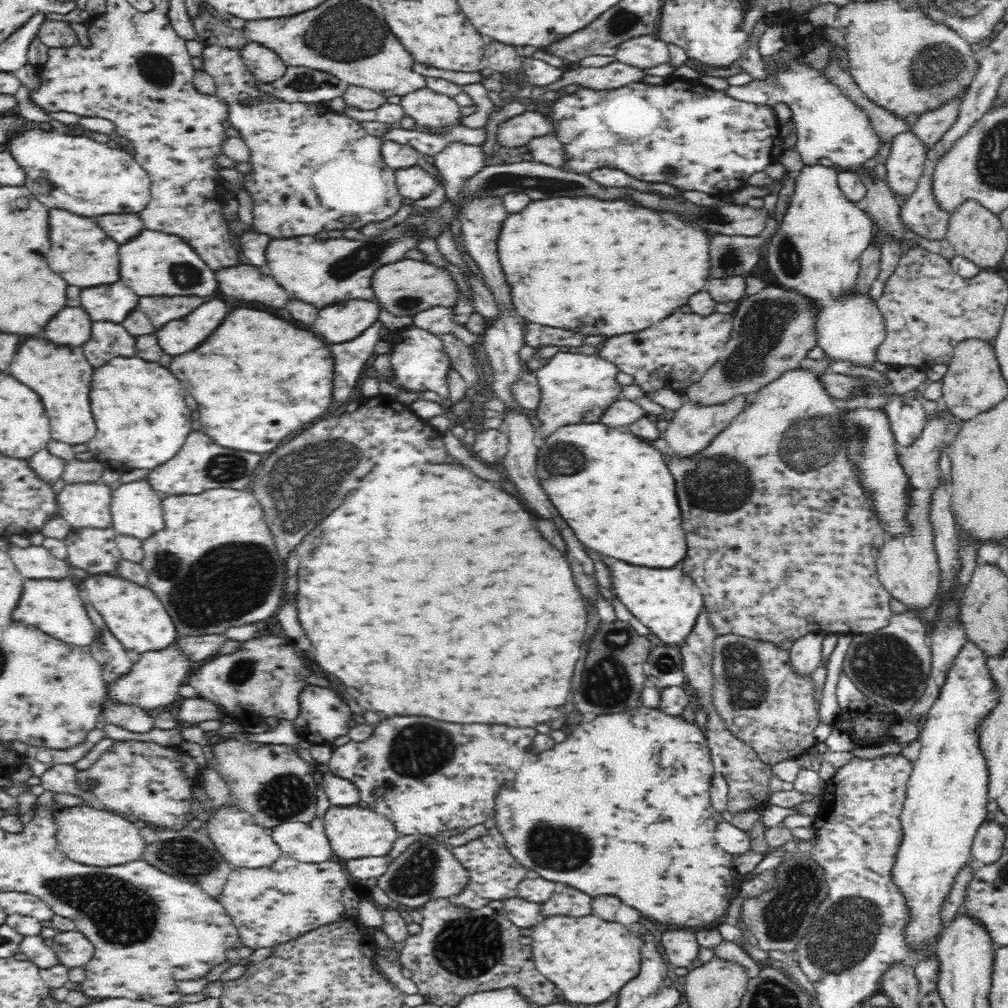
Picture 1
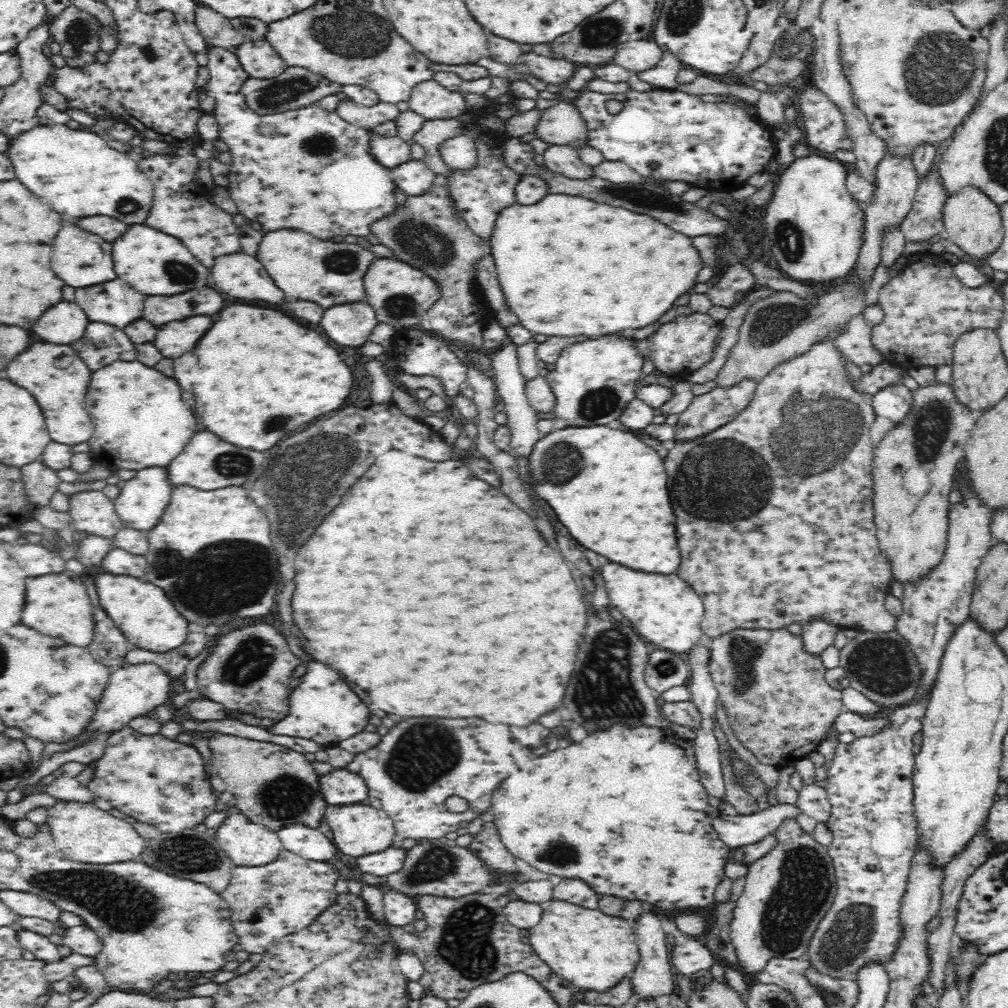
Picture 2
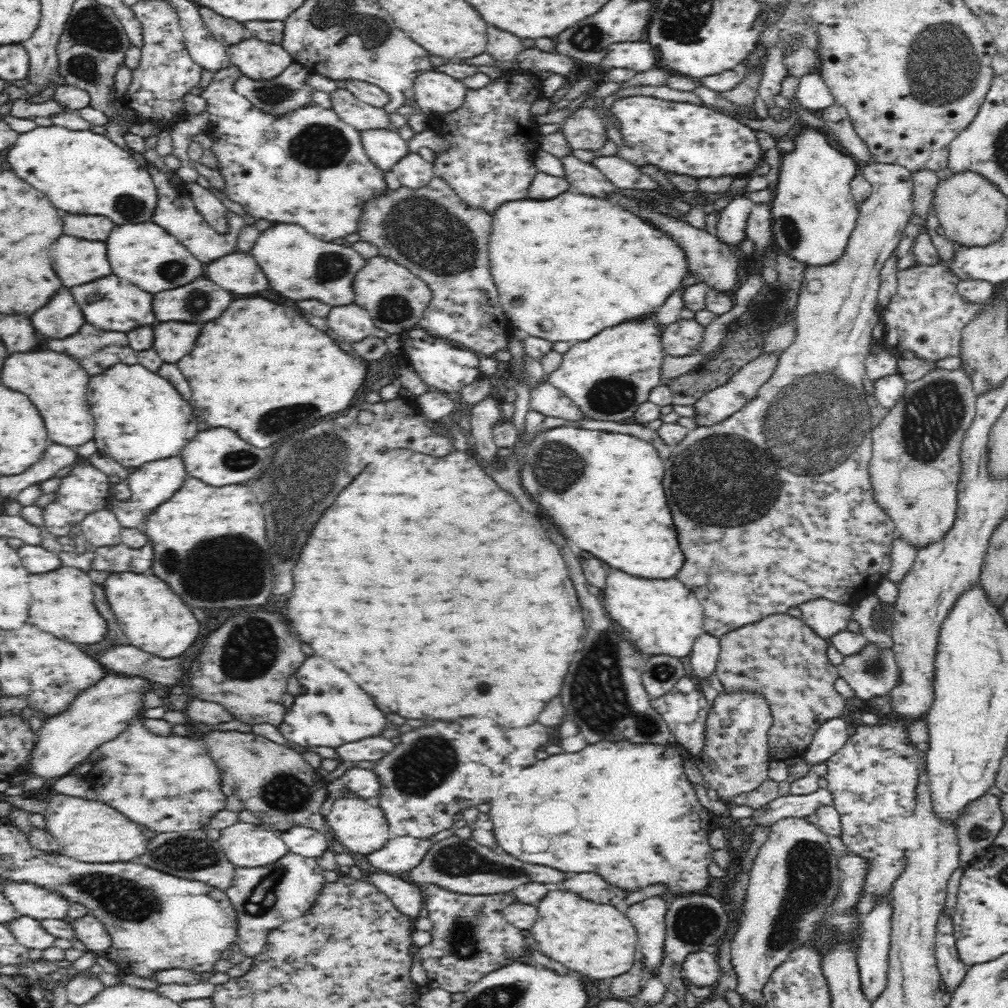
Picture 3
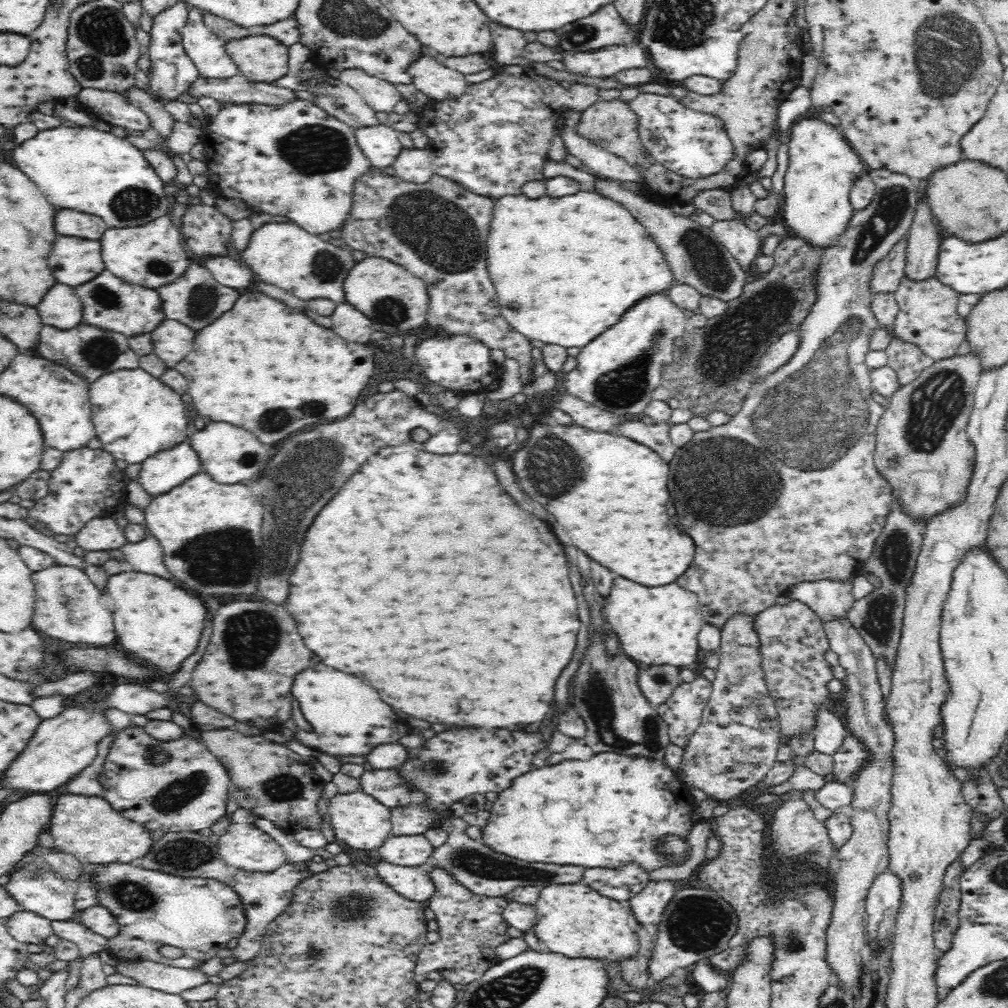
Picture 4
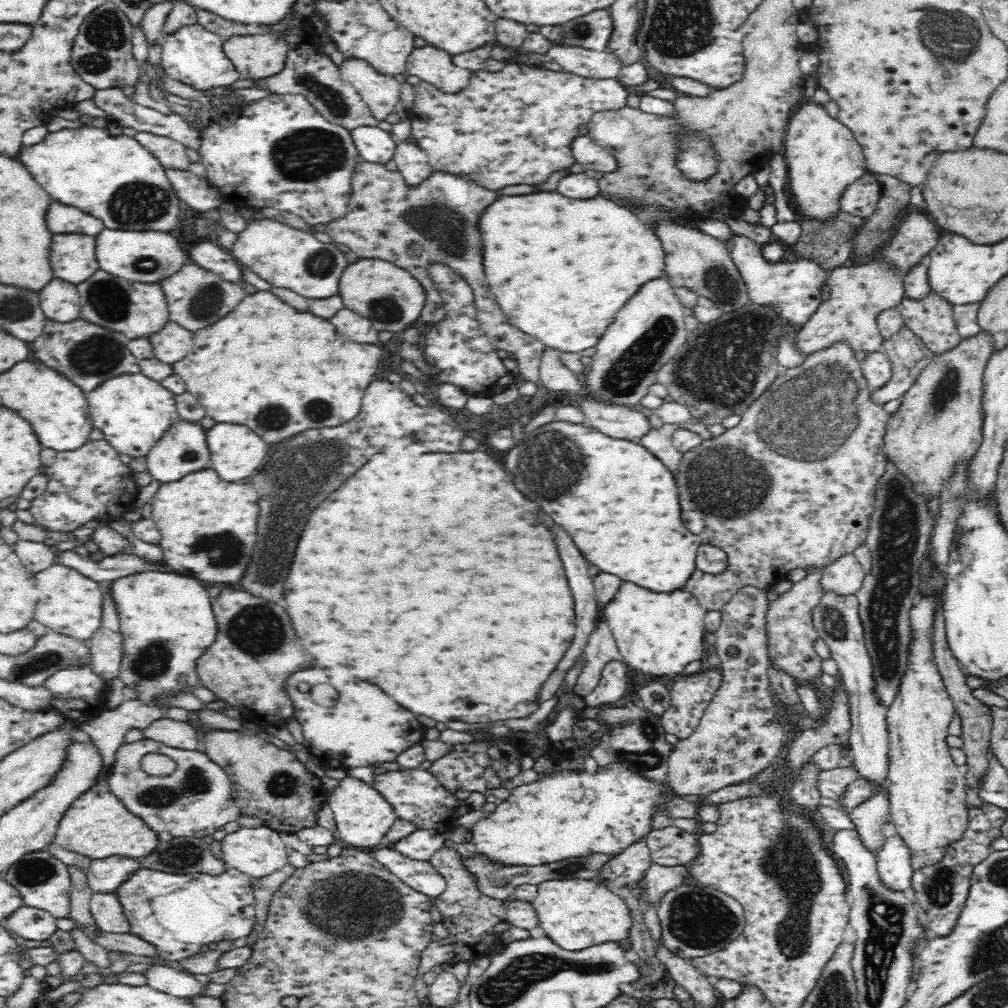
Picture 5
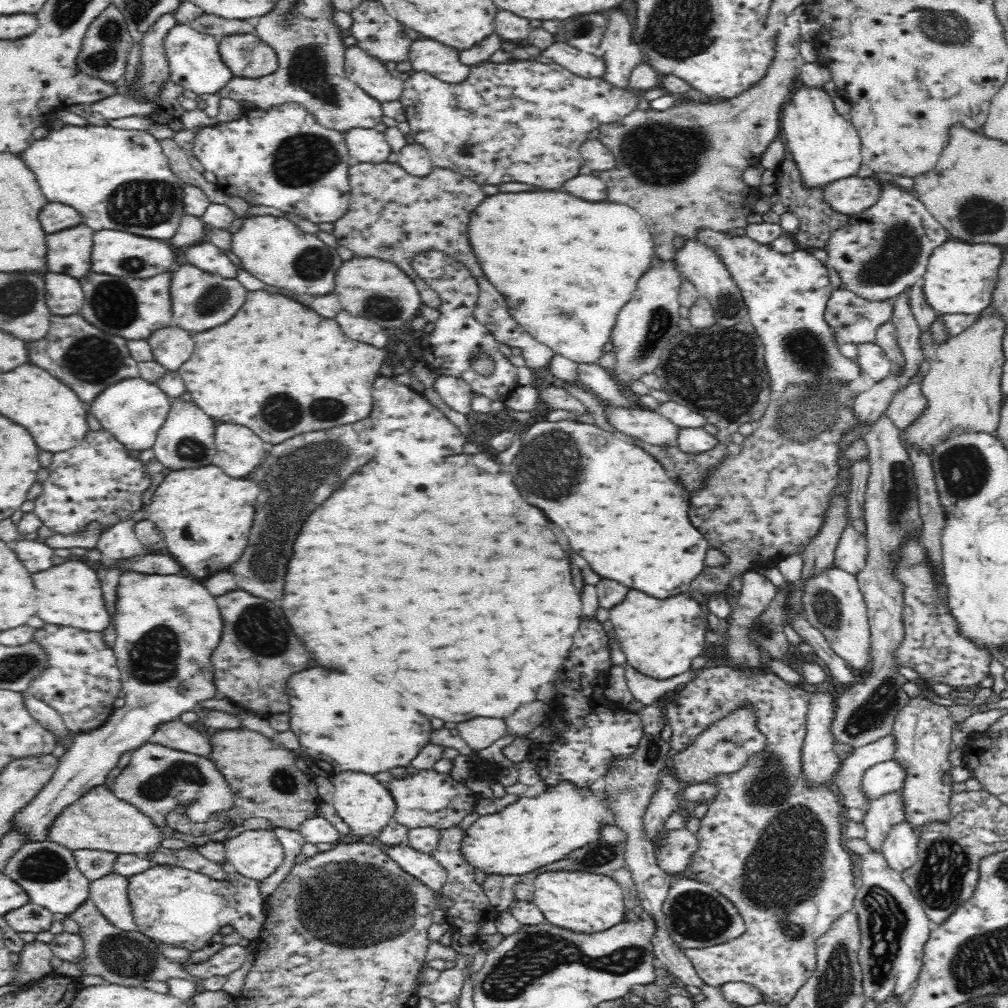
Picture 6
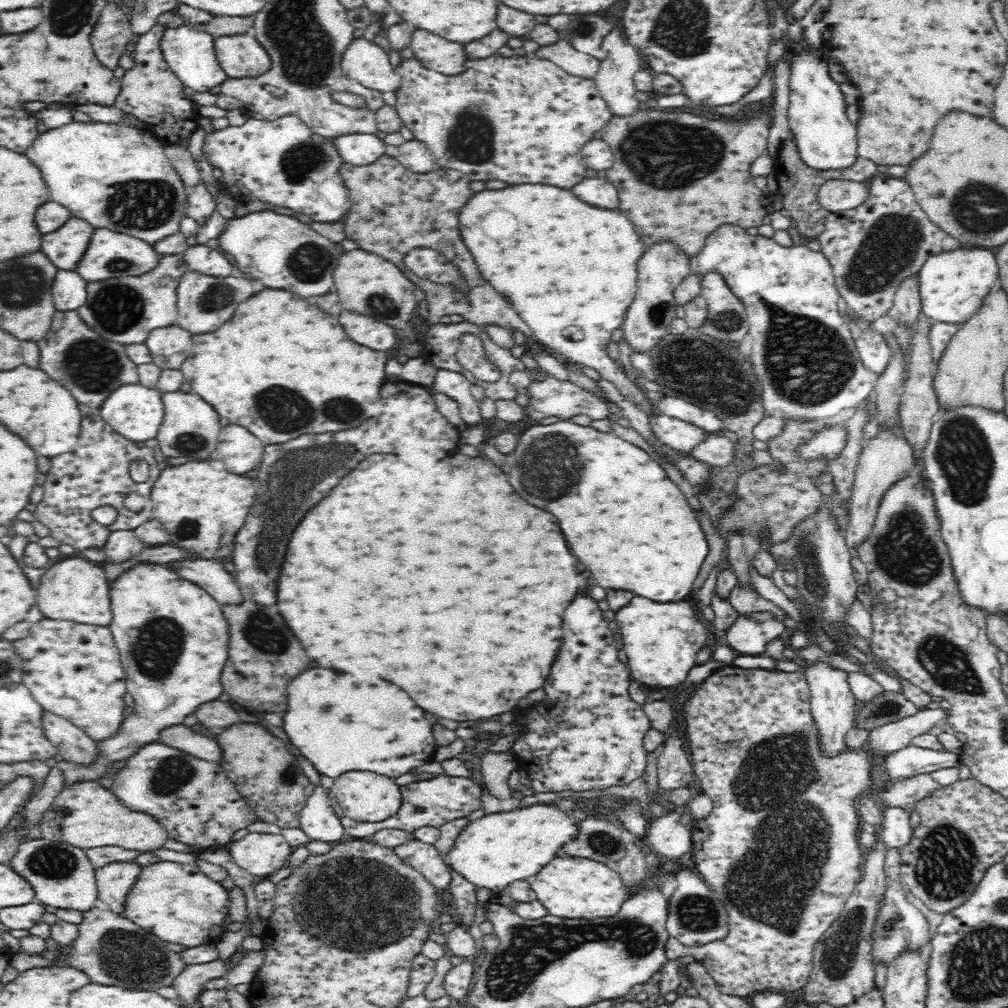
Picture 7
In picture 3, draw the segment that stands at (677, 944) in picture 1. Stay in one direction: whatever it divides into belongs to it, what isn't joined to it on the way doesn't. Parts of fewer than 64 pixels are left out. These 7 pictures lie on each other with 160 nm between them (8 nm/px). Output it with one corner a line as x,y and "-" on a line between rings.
705,950
688,953
686,960
682,962
682,973
686,981
689,981
695,988
700,986
713,988
720,975
716,954

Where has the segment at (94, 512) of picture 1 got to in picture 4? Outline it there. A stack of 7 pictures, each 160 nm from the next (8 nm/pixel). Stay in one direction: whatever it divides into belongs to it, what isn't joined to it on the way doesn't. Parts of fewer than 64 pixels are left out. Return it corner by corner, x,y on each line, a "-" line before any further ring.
110,516
96,517
86,522
73,541
89,553
122,549
127,544
122,528

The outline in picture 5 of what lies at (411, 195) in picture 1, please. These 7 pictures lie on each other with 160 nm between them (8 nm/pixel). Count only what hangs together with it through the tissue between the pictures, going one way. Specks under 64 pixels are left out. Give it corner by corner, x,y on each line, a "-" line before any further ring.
409,142
398,144
393,159
400,176
411,186
424,182
434,171
430,166
427,152
418,144

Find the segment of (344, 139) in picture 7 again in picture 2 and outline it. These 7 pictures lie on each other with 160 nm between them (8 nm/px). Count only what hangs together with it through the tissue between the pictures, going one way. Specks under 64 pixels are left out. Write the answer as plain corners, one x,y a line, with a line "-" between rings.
372,132
370,151
382,165
393,169
412,160
410,142
398,136
384,136

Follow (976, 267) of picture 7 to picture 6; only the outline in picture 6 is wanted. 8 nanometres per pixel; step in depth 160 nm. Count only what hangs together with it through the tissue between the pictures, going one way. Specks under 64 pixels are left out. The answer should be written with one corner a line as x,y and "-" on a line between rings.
947,238
933,250
923,274
921,283
926,300
936,312
944,315
985,313
998,280
998,270
1005,260
1006,249
990,243
967,243

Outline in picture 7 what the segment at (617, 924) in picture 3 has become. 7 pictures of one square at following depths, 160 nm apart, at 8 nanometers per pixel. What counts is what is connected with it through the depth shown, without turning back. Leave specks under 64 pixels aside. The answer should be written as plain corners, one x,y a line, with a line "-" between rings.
554,858
532,877
526,878
534,888
537,900
544,904
549,916
576,920
612,919
630,898
619,874
613,867
584,858

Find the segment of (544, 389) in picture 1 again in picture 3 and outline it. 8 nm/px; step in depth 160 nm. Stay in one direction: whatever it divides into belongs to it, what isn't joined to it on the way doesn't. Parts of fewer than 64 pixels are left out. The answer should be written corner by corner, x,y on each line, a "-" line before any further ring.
655,317
602,330
602,334
571,344
562,354
560,366
548,373
546,380
577,406
582,417
627,422
638,405
648,400
649,390
662,384
661,366
666,354
661,347
661,332

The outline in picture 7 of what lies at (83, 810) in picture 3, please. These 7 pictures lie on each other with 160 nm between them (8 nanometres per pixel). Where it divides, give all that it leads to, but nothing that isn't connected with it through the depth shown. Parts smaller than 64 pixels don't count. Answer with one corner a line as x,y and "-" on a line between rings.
82,782
60,791
44,814
40,828
44,839
65,842
82,850
118,845
146,853
162,848
169,838
167,830
154,817
122,806
112,791
97,782

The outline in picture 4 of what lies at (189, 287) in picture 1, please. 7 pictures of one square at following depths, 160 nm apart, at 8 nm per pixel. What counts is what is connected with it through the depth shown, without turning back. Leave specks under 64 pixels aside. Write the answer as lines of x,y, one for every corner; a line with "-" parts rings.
170,214
156,218
144,226
132,228
110,228
102,236
102,258
106,268
130,284
140,284
146,288
160,288
178,280
190,266
192,258
180,246
181,235
172,223

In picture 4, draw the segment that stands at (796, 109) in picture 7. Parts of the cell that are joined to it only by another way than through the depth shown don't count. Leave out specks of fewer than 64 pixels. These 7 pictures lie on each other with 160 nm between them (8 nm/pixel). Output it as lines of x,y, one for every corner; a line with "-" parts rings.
806,118
794,122
789,131
788,167
784,176
784,188
781,195
784,197
782,206
782,223
789,237
803,241
812,249
829,249
834,246
846,232
850,220
855,214
850,201
850,192
858,178
867,172
867,167
859,154
846,141
839,128
826,124
816,118

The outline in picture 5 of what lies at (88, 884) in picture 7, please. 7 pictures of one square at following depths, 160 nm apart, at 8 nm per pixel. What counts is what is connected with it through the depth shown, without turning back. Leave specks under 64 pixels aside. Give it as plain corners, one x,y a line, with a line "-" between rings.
46,851
25,854
15,862
3,879
18,890
23,905
45,911
54,918
69,918
71,914
71,882
67,865

